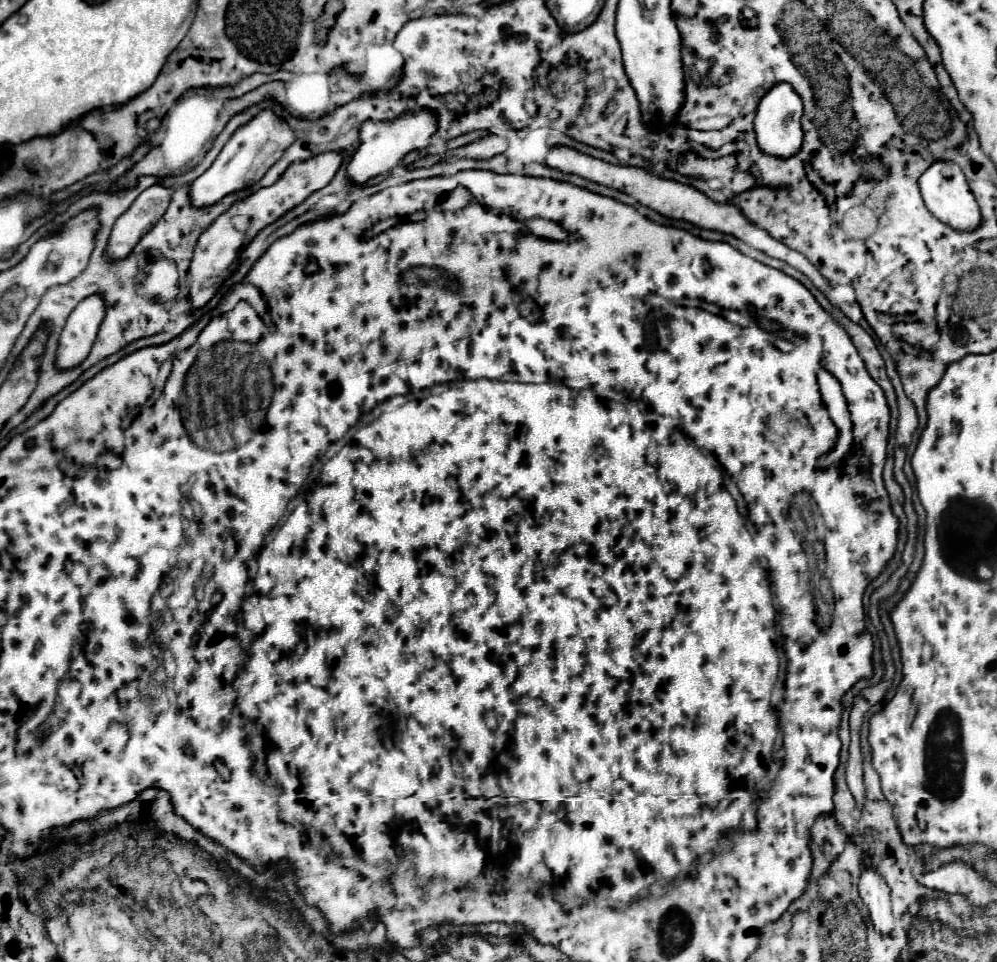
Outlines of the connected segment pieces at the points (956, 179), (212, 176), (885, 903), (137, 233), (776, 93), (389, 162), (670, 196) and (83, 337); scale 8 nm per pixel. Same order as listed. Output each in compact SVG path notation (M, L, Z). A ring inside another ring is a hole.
M935 162L919 178L919 188L921 188L921 196L923 196L925 206L929 208L929 212L937 220L941 220L943 224L951 226L953 230L973 232L981 224L979 206L977 206L975 196L973 196L971 188L969 188L969 184L965 180L965 174L961 172L961 168L957 164L953 164L953 162Z
M263 110L257 118L253 118L249 124L241 126L225 144L213 166L201 174L191 186L189 186L189 200L195 208L209 208L217 204L217 200L225 198L227 194L245 190L259 182L263 174L281 158L281 154L293 144L295 132L289 128L289 124L273 114L271 110Z
M865 870L859 880L859 896L869 910L871 922L875 930L883 936L891 934L895 928L895 918L891 914L891 898L889 886L875 870Z
M159 184L141 192L131 208L117 218L107 242L105 258L113 262L127 258L141 236L145 236L145 232L149 232L149 228L153 228L153 224L157 224L157 220L165 214L169 196L171 190Z
M785 82L771 88L759 102L757 116L755 116L755 134L757 144L763 154L777 156L777 158L791 158L801 150L803 144L803 130L801 130L801 116L803 116L803 102L799 94Z
M429 110L407 112L405 116L399 116L397 120L391 120L391 122L367 120L359 128L359 148L351 156L347 170L345 170L345 176L349 178L351 184L363 186L367 180L381 176L381 174L387 174L389 170L393 170L401 162L401 158L407 152L425 148L431 142L435 130L437 130L437 122L435 122L433 112L429 112Z
M555 146L549 150L547 154L547 166L551 168L557 168L565 174L577 174L577 176L583 176L591 182L597 182L597 184L603 184L603 186L609 186L609 188L615 188L619 192L625 192L625 194L631 194L637 202L641 202L643 206L651 208L651 210L657 210L659 214L663 216L669 216L669 218L675 218L675 220L687 220L699 228L707 228L707 230L719 230L719 232L725 232L725 234L733 234L735 238L743 240L745 244L765 252L767 256L771 258L779 258L783 262L787 262L789 266L797 268L799 272L803 272L809 280L814 284L816 288L825 294L831 292L831 286L828 281L821 275L821 272L805 258L801 256L797 250L781 244L779 240L773 240L765 230L757 228L753 222L745 220L745 216L741 216L741 210L733 204L715 204L713 200L709 200L705 194L701 194L699 190L695 190L693 186L687 186L687 184L679 184L679 182L673 182L673 180L665 180L653 172L647 172L643 168L629 168L629 166L615 166L615 164L607 164L603 160L597 160L593 156L585 156L585 154L579 154L577 150L573 148L567 148L567 146Z
M99 294L85 298L67 318L57 346L57 370L79 366L91 352L99 324L105 316L105 302Z

